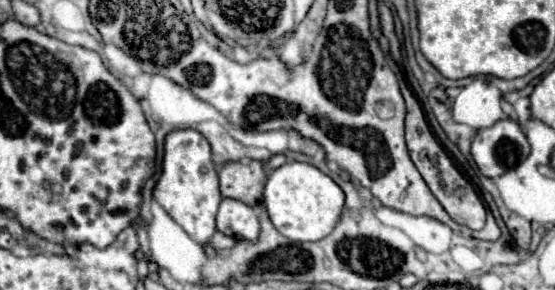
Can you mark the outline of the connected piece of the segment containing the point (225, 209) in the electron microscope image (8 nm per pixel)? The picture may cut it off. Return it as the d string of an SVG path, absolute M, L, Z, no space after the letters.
M224 199L220 203L216 225L224 235L248 243L256 243L260 235L260 221L254 209L234 199Z

